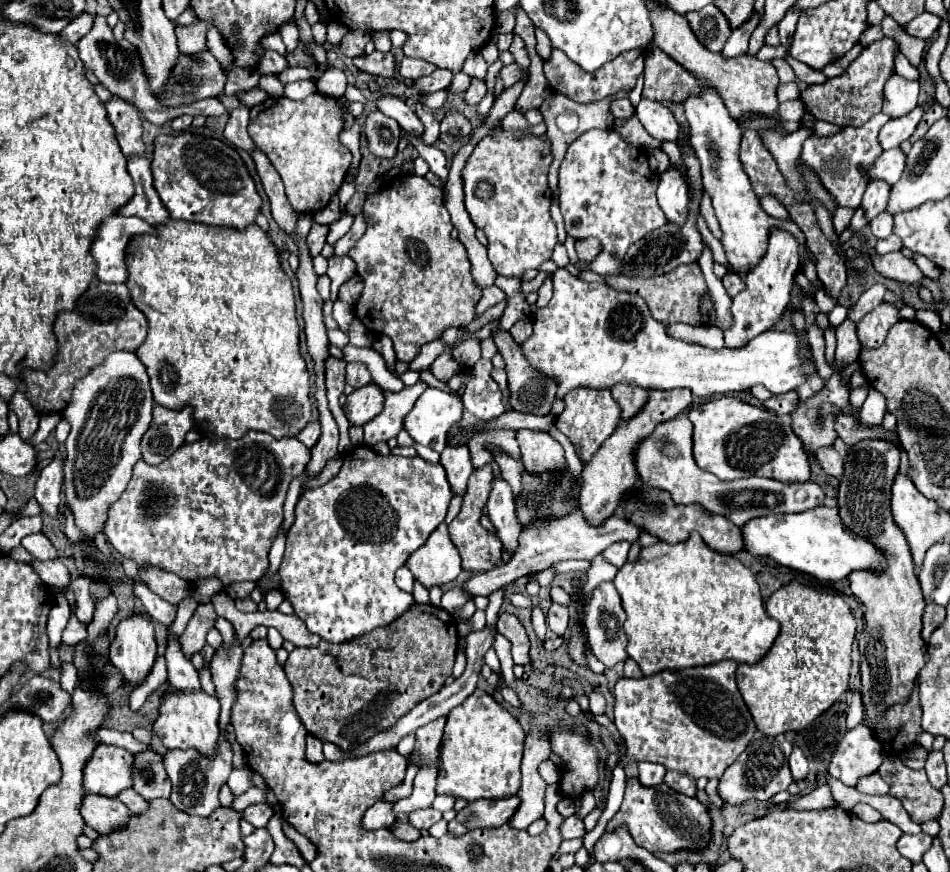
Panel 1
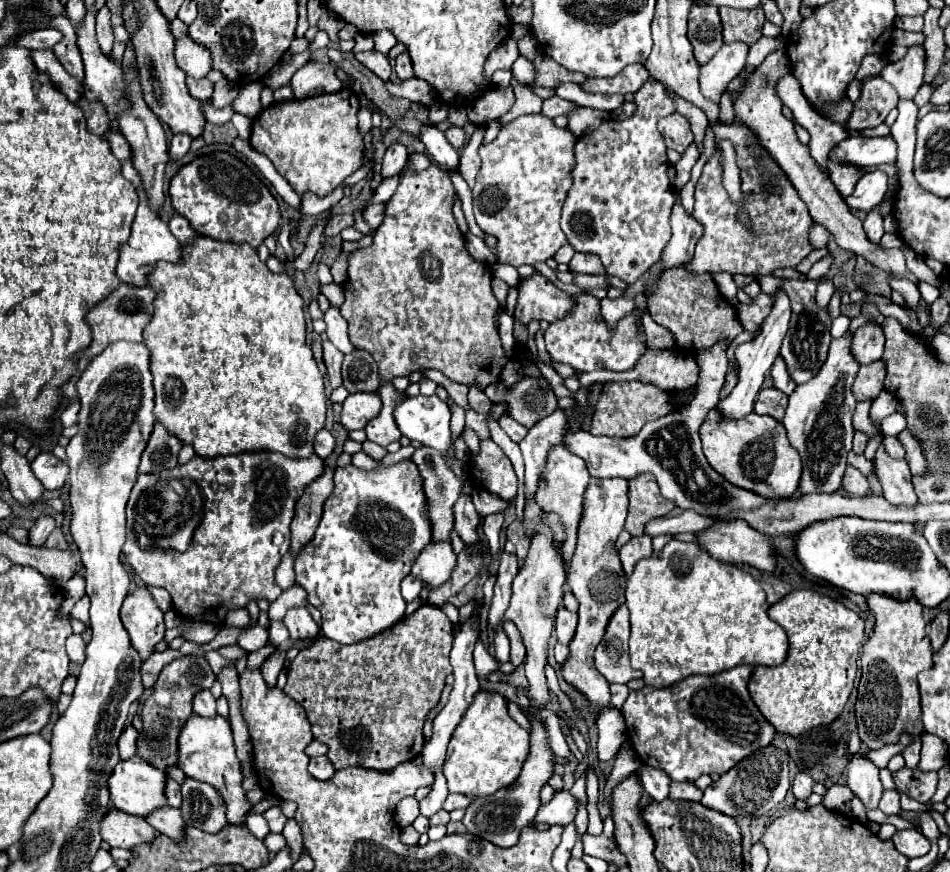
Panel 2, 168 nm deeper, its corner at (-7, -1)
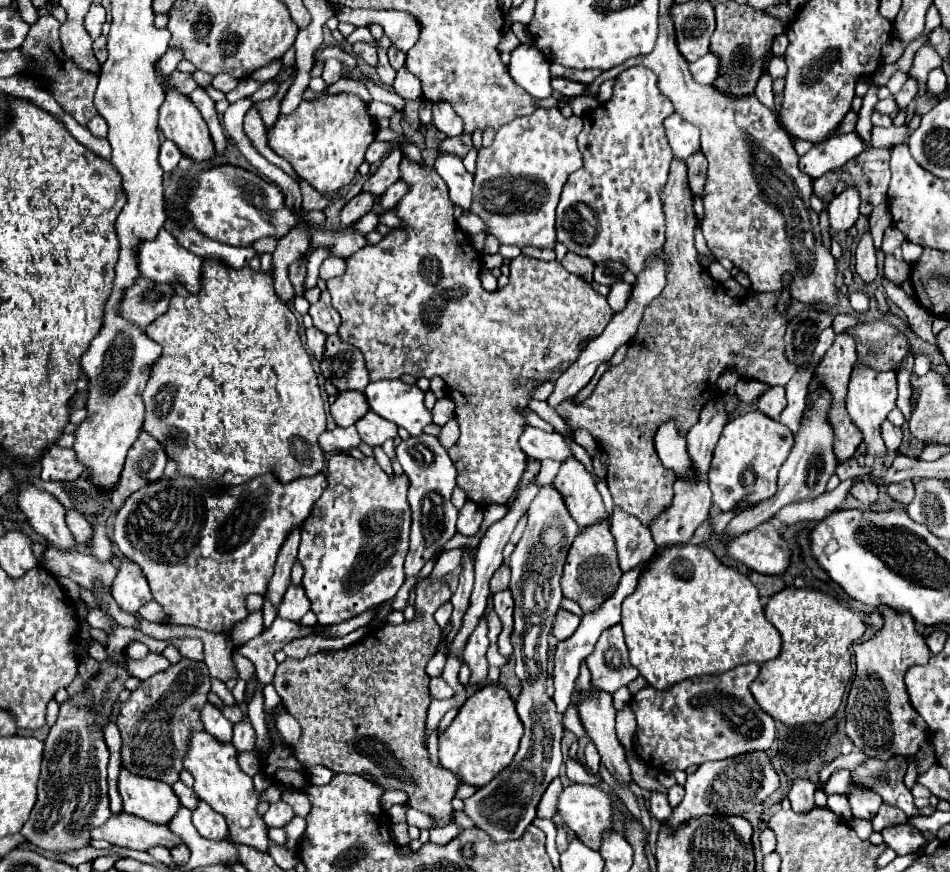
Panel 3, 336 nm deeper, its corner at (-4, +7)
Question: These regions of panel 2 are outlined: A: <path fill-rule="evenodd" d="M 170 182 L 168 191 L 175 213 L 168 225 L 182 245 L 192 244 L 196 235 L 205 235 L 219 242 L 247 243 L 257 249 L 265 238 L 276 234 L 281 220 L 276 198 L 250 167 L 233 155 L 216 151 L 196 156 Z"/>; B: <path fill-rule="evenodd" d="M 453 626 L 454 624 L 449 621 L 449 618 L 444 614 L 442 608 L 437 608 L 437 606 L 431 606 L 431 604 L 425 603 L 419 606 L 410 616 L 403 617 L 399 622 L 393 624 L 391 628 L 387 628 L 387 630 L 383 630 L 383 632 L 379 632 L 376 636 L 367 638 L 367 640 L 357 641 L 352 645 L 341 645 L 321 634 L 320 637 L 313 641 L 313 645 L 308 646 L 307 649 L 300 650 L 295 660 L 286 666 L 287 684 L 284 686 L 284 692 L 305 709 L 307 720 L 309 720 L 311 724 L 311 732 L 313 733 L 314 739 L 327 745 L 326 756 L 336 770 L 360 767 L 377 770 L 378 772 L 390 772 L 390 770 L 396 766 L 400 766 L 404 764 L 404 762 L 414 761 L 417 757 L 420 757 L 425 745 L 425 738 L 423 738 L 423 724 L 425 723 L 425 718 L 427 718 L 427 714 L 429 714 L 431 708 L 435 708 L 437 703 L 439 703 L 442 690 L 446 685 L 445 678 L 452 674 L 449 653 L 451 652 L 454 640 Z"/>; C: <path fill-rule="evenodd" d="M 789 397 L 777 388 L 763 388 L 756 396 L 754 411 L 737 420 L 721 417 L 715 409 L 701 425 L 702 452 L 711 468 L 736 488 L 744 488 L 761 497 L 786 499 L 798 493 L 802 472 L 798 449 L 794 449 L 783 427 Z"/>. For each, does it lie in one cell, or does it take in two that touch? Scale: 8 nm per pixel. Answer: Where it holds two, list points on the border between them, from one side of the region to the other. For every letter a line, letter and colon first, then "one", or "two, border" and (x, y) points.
A: two, border (175, 213), (179, 213), (196, 234)
B: one
C: two, border (753, 411), (770, 415), (781, 422)

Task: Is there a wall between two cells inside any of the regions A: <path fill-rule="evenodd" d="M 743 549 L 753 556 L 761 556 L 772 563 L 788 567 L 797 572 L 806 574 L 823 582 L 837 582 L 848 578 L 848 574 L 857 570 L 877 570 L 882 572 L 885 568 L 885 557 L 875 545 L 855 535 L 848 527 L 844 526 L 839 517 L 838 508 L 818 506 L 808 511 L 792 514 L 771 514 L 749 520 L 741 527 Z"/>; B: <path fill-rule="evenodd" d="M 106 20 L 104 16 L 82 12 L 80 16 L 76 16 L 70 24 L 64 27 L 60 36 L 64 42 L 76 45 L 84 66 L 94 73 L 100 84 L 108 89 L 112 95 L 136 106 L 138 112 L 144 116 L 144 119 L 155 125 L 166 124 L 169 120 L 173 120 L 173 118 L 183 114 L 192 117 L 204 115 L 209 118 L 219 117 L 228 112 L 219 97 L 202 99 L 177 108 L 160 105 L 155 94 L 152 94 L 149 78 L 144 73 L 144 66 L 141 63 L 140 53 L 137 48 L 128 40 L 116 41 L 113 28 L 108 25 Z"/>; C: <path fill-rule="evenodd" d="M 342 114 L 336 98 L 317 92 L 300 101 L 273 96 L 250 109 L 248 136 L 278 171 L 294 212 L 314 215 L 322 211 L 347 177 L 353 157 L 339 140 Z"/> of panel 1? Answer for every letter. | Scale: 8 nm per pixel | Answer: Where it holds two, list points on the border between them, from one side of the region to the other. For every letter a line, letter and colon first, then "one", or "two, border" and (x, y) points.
A: one
B: two, border (97, 15), (92, 21), (91, 28), (76, 45)
C: one

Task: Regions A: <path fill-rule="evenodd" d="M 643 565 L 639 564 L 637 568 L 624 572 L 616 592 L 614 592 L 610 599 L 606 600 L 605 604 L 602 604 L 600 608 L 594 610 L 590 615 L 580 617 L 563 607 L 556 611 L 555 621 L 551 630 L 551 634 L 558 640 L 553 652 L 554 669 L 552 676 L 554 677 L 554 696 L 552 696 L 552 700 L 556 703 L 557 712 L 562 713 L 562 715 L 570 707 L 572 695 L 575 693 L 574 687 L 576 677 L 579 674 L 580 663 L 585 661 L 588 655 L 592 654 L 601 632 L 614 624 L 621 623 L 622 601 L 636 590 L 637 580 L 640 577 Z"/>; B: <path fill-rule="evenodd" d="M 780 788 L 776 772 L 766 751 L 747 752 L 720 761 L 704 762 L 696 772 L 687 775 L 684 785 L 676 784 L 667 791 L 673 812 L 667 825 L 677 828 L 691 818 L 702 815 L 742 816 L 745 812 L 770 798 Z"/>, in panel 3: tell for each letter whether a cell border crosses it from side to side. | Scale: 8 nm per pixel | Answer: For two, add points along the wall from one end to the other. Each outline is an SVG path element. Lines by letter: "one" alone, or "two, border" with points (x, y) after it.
A: two, border (581, 617), (575, 630), (567, 637), (558, 641)
B: two, border (684, 785), (683, 797), (673, 809)

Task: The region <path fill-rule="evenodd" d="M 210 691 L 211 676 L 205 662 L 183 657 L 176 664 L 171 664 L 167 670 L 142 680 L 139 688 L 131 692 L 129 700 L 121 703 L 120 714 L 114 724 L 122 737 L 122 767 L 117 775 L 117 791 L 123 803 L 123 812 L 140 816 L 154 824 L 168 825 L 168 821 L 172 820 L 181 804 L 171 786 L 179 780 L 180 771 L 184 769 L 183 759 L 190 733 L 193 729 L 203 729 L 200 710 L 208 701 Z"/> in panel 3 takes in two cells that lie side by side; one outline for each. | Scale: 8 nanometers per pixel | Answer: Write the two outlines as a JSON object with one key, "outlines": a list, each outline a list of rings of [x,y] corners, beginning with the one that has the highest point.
{"outlines":[[[[185,657],[176,664],[171,664],[167,670],[142,680],[139,688],[131,692],[129,700],[121,703],[120,714],[114,723],[122,737],[122,767],[139,776],[162,780],[165,784],[173,786],[179,780],[180,771],[184,769],[183,759],[187,752],[190,733],[193,729],[203,729],[200,710],[208,701],[210,691],[211,676],[205,662]]],[[[124,767],[117,775],[117,791],[123,803],[123,812],[140,816],[149,823],[168,825],[181,806],[169,784],[139,776]]]]}

